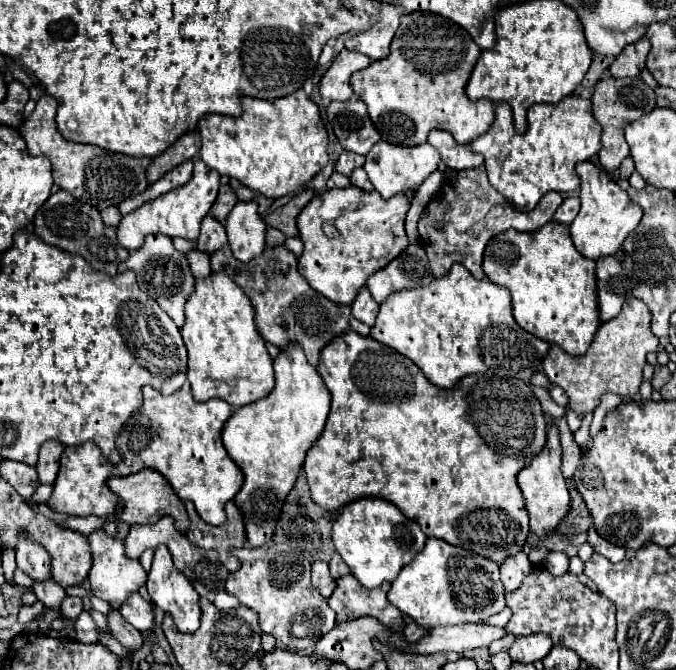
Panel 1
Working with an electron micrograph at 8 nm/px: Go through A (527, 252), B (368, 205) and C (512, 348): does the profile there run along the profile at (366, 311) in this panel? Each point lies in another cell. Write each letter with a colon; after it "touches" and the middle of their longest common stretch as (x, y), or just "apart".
A: apart
B: touches (356, 294)
C: touches (376, 316)

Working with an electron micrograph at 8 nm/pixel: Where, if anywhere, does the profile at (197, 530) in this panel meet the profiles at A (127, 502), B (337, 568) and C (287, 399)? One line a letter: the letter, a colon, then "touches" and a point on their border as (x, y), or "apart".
A: touches (187, 516)
B: apart
C: touches (242, 520)

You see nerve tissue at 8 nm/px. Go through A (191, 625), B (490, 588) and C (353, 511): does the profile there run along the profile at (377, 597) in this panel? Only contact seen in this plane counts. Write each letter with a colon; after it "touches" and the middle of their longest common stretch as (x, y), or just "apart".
A: apart
B: touches (391, 603)
C: touches (366, 586)

